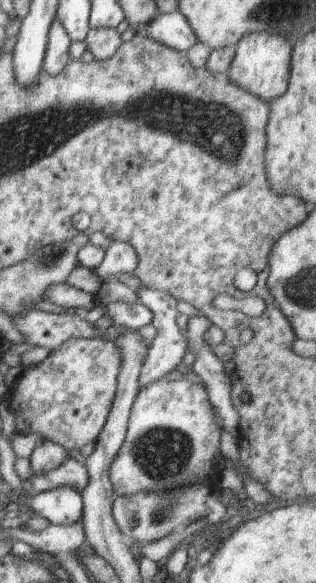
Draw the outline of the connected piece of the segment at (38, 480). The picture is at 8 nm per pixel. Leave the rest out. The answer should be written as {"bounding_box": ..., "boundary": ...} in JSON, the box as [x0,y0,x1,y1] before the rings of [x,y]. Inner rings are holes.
{"bounding_box":[29,457,90,494],"boundary":[[[69,457],[65,463],[48,474],[37,475],[33,472],[29,480],[33,482],[31,492],[48,492],[61,486],[72,486],[81,494],[90,479],[86,465]]]}

